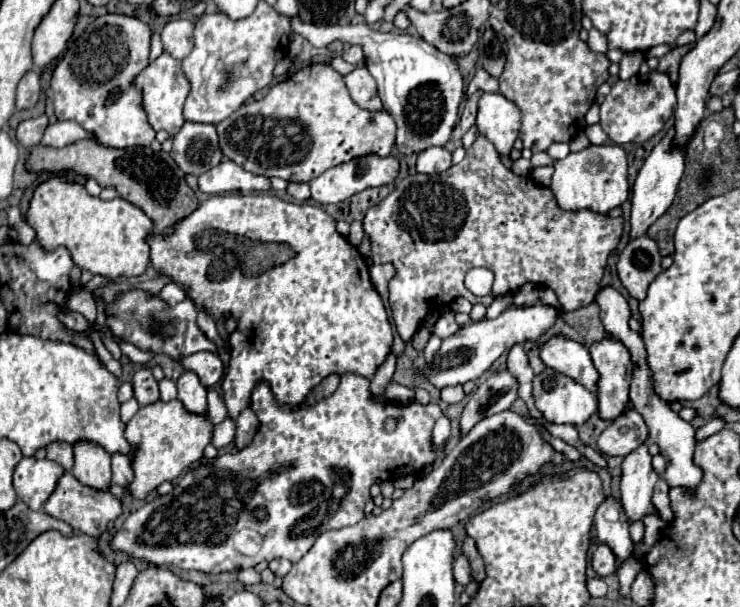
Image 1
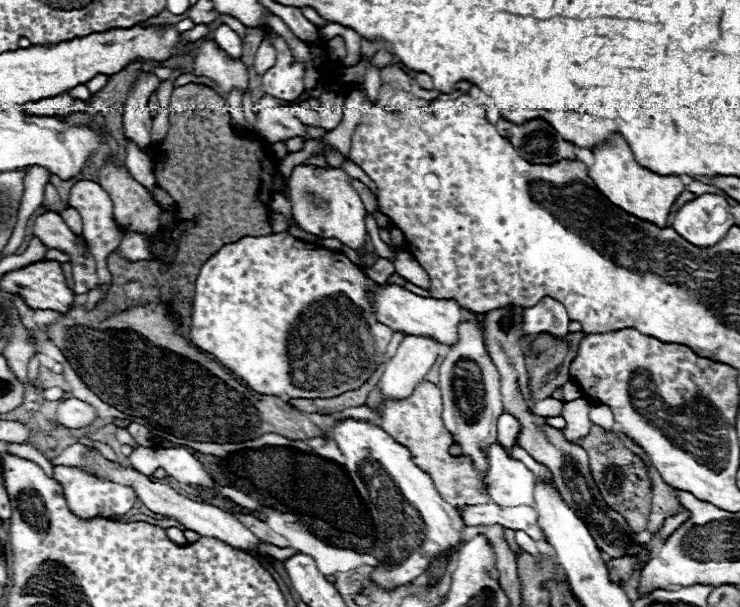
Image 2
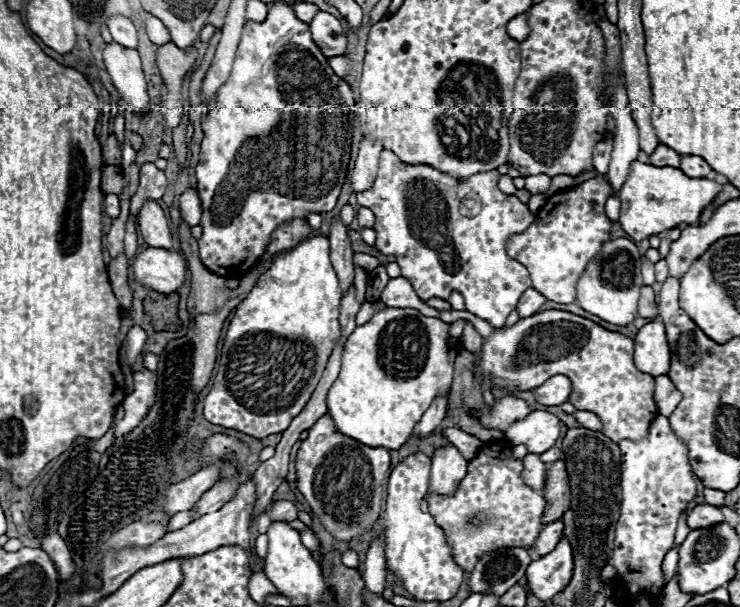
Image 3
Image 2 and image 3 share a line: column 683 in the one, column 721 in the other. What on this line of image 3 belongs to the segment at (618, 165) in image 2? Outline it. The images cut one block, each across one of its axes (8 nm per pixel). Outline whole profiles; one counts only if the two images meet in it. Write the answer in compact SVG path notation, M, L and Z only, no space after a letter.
M636 162L630 168L628 180L624 188L616 194L622 200L620 208L620 224L624 232L634 240L644 240L656 236L660 232L678 228L678 226L692 226L698 222L702 210L722 192L722 184L710 178L688 178L680 168L658 168L652 164Z

